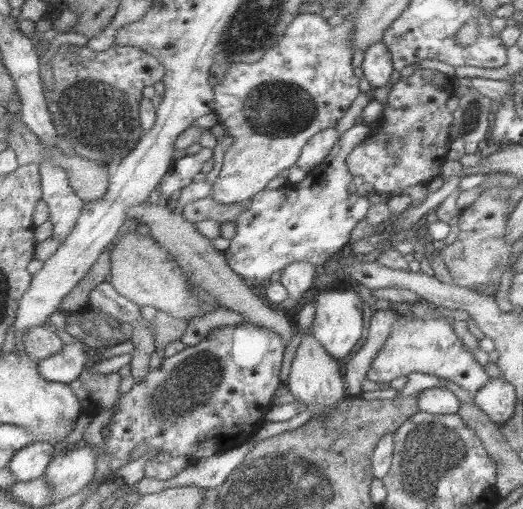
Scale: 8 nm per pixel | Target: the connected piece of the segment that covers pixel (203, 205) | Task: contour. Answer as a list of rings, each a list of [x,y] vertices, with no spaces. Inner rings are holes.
[[[211,196],[187,204],[184,214],[196,224],[207,220],[215,220],[223,223],[226,221],[237,221],[245,210],[247,210],[247,202],[221,203],[221,201],[217,201],[217,199]]]

